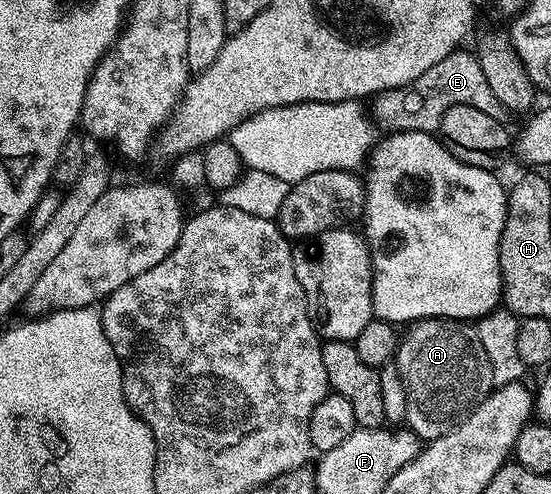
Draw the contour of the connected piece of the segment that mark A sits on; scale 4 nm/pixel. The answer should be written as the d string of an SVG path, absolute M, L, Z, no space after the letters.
M419 319L409 324L398 341L396 364L407 397L407 417L405 426L422 441L444 437L459 421L465 417L480 401L484 401L494 390L492 365L484 345L480 345L477 326L456 319Z

